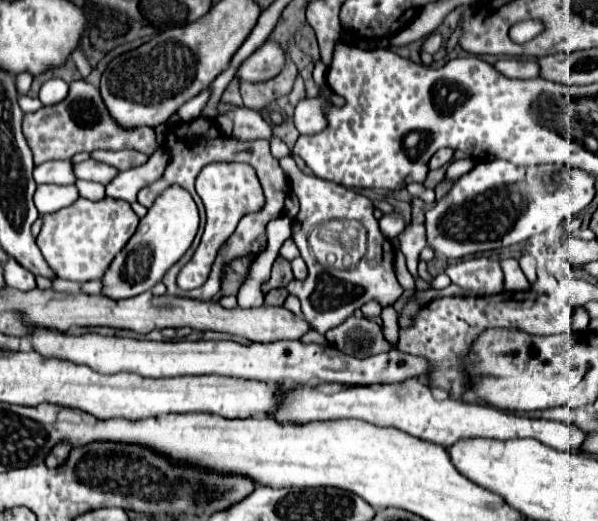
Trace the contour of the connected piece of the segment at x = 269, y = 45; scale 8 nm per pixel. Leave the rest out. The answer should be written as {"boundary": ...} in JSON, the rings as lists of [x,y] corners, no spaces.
{"boundary":[[[267,40],[247,58],[247,62],[243,62],[237,76],[245,82],[265,82],[275,78],[283,70],[285,62],[287,52],[281,48],[281,44],[275,40]]]}

